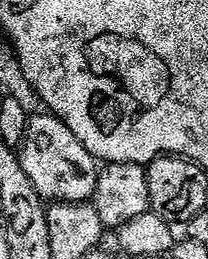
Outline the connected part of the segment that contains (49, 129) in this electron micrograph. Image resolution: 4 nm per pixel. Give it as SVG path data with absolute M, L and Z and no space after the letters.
M42 113L28 120L19 154L24 172L42 199L53 203L87 203L92 200L97 188L98 160L56 115Z

